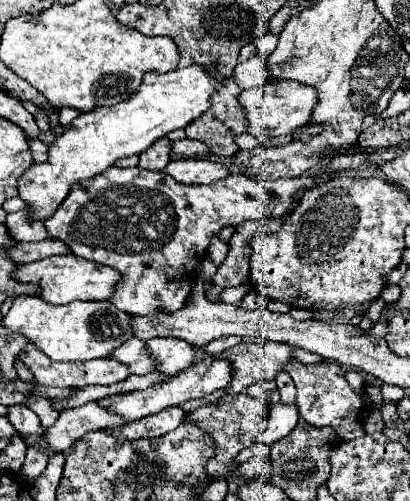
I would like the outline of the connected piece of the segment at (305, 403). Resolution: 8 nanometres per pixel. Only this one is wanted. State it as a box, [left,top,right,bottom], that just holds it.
[285,362,367,440]

